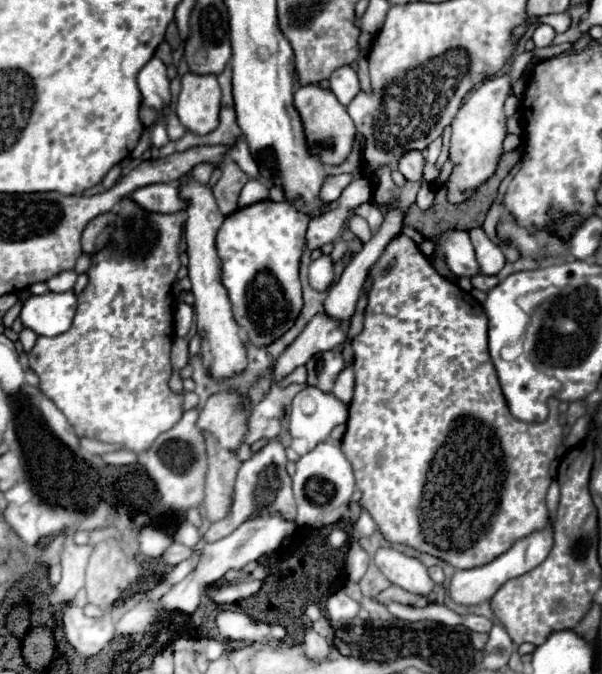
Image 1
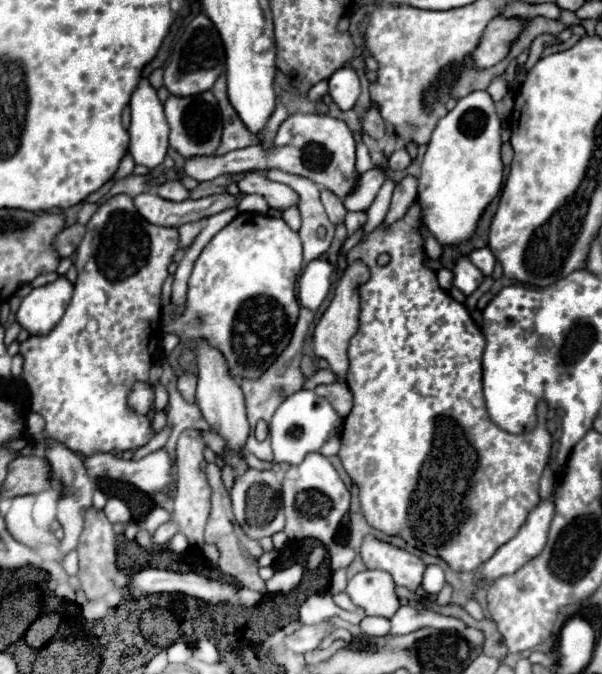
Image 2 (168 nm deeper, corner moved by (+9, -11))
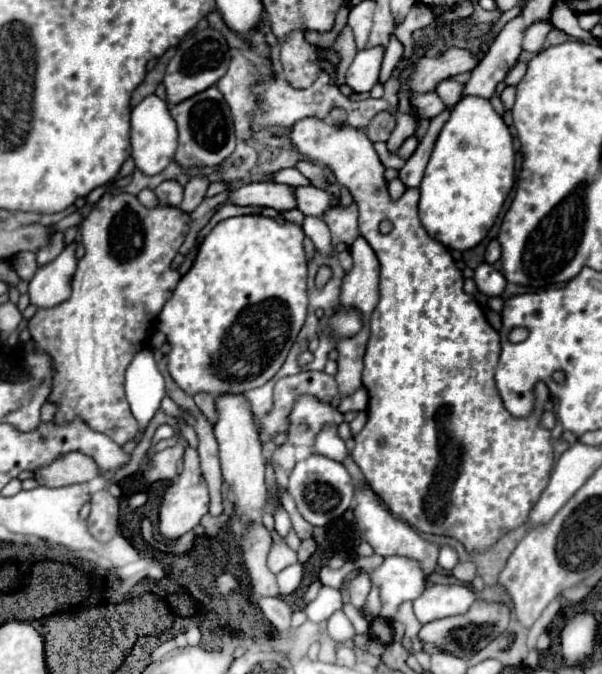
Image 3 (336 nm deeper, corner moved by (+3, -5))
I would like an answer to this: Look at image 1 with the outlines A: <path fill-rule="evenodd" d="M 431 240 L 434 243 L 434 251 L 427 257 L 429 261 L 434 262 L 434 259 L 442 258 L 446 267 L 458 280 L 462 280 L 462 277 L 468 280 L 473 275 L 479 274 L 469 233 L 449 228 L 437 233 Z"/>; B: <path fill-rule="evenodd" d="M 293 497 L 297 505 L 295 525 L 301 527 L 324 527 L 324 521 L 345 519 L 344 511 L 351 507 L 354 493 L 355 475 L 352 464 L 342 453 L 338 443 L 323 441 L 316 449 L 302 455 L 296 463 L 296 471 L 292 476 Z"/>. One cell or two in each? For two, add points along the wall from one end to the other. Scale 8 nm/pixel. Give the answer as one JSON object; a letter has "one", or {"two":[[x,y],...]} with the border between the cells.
{"A":"one","B":"one"}

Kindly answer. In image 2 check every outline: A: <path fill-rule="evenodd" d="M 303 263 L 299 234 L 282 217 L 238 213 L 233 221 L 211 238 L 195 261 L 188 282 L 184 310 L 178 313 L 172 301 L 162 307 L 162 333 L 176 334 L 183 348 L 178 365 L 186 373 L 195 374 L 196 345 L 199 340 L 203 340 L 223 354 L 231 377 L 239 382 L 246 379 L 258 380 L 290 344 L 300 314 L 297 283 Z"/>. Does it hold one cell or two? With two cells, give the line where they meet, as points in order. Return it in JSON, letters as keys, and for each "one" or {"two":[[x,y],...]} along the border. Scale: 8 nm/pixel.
{"A":"one"}

